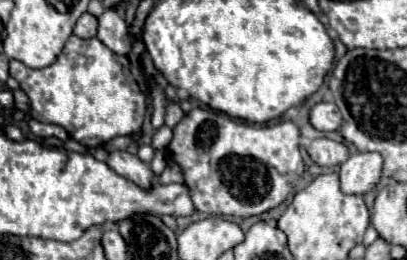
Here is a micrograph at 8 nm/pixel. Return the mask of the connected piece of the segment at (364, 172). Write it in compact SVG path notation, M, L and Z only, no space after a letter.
M355 153L351 155L339 171L341 191L353 195L365 195L371 191L379 179L383 169L383 157L379 153Z

